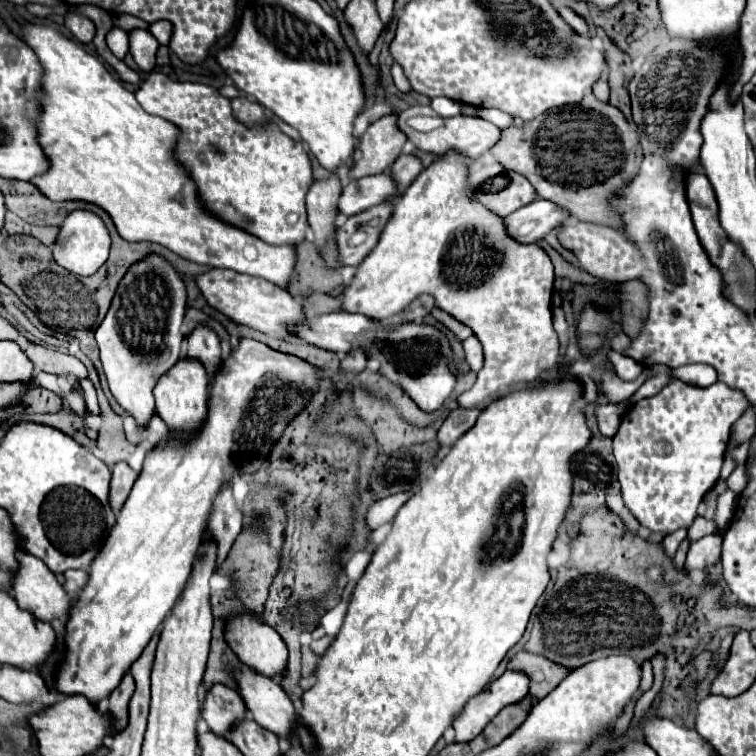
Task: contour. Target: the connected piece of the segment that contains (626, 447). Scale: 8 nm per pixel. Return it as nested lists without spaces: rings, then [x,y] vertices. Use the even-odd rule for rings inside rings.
[[[672,379],[658,395],[638,401],[632,411],[628,409],[624,413],[622,425],[614,437],[614,457],[624,503],[640,525],[648,527],[650,531],[674,533],[676,529],[690,527],[694,523],[700,501],[718,481],[724,451],[730,439],[730,427],[748,407],[750,403],[740,391],[734,391],[720,381],[710,387],[694,387]]]

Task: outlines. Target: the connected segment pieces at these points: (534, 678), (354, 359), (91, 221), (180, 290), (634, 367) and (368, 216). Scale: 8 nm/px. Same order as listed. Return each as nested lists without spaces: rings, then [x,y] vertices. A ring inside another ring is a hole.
[[[518,651],[510,663],[510,671],[524,671],[530,677],[530,695],[536,699],[542,699],[548,695],[570,671],[564,669],[562,665],[556,665],[540,655],[532,655],[526,651]]]
[[[348,351],[346,357],[342,357],[340,367],[346,371],[364,371],[366,369],[366,355],[362,355],[362,351]]]
[[[74,211],[70,213],[62,227],[60,227],[60,233],[58,233],[58,239],[56,243],[52,245],[52,255],[54,255],[54,261],[76,273],[76,275],[94,275],[108,259],[108,251],[110,251],[110,235],[108,235],[108,229],[106,225],[102,223],[102,219],[90,211]]]
[[[150,255],[132,265],[118,285],[112,307],[96,329],[100,361],[114,399],[128,411],[140,429],[154,417],[154,383],[178,361],[182,345],[182,321],[186,311],[186,287],[174,267],[160,255]]]
[[[608,351],[608,361],[614,365],[618,377],[622,377],[622,379],[636,379],[642,373],[640,363],[634,363],[634,359],[622,357],[616,351]]]
[[[386,201],[348,217],[348,221],[336,231],[338,261],[348,267],[360,265],[364,257],[374,249],[380,231],[388,223],[390,215],[392,215],[392,205]]]

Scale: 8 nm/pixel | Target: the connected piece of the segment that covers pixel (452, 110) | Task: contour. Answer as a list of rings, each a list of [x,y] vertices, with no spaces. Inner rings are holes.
[[[434,97],[430,101],[430,105],[442,117],[450,117],[450,115],[460,115],[462,113],[462,103],[454,103],[452,99],[446,99],[446,97]]]

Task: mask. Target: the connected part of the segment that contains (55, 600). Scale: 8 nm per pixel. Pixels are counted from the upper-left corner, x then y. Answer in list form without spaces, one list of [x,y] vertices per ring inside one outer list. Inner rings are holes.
[[[18,551],[18,567],[12,571],[12,589],[14,589],[14,599],[22,609],[28,609],[36,619],[52,623],[54,617],[58,617],[62,623],[68,619],[68,609],[70,609],[70,599],[64,593],[62,585],[56,581],[56,575],[34,555],[26,551]]]

